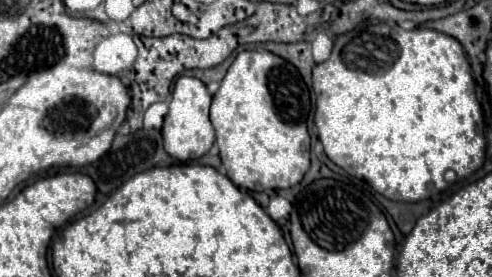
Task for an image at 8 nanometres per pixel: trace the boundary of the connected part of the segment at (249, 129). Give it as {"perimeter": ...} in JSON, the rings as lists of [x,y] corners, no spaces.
{"perimeter":[[[267,50],[239,52],[211,102],[211,122],[225,174],[251,192],[291,188],[309,168],[309,132],[301,118],[311,108],[299,70]]]}

